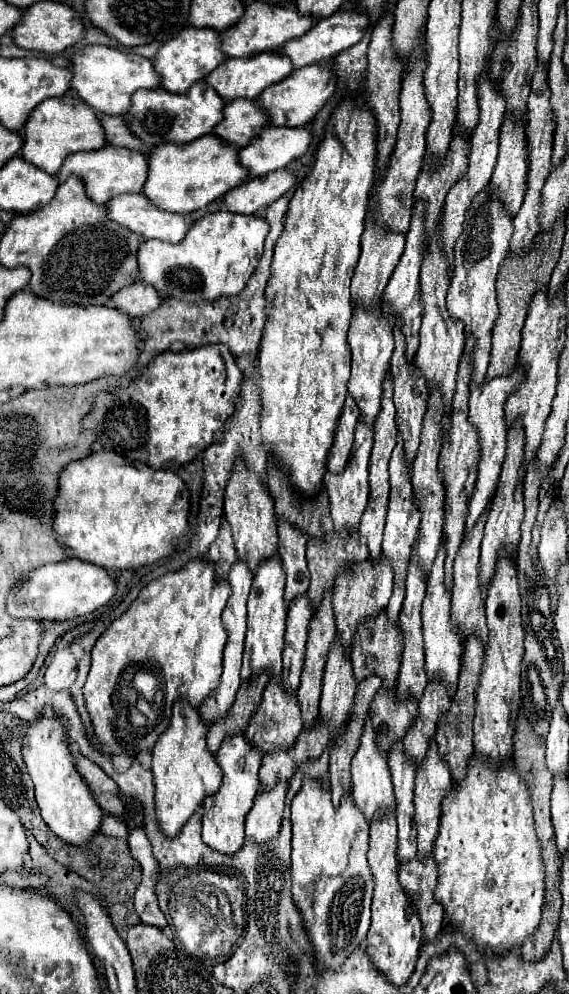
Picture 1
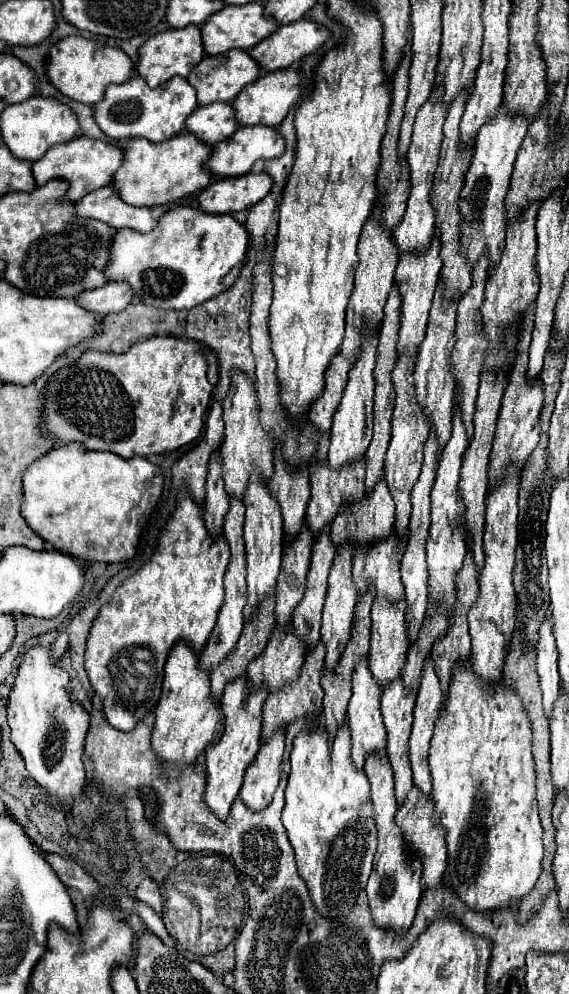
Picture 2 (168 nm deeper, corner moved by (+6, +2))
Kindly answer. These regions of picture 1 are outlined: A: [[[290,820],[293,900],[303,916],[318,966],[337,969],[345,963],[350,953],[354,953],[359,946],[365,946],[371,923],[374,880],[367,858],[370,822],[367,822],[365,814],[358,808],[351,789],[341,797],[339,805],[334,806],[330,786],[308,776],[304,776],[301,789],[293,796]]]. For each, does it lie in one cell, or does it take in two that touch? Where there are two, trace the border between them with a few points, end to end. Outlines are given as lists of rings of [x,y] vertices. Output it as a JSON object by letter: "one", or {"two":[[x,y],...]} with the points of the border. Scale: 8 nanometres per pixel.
{"A":"one"}

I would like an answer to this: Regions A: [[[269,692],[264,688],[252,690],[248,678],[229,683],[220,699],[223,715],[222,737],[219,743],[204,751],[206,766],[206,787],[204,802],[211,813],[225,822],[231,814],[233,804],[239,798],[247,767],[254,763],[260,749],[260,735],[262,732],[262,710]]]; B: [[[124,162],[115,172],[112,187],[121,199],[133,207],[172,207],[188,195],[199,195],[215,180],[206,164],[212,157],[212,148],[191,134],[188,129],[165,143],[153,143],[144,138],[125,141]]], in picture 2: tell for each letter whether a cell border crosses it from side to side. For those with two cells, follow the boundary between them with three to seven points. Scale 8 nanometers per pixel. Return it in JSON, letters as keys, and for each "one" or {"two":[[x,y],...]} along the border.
{"A":"one","B":"one"}

